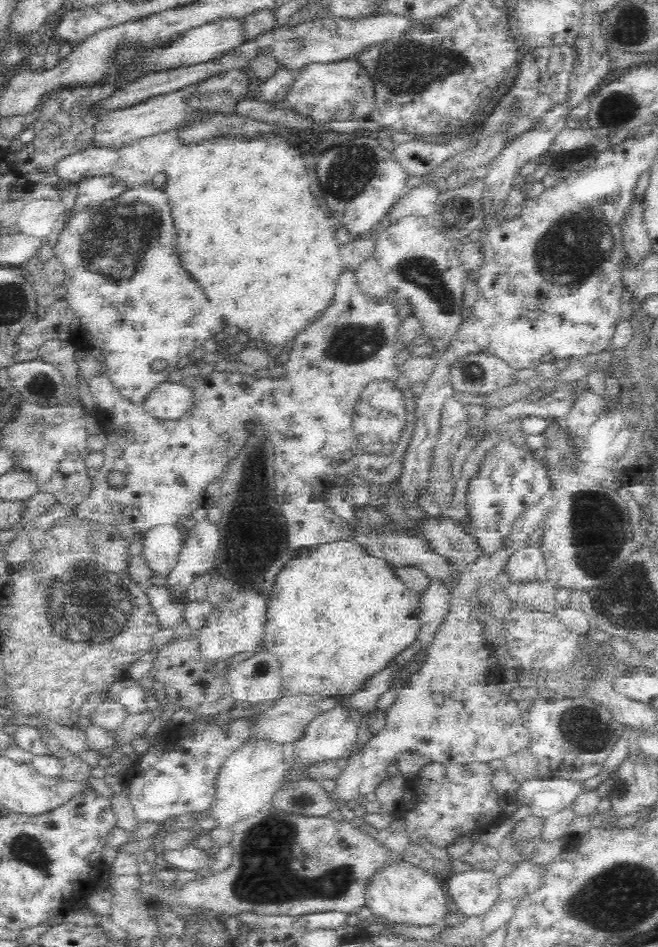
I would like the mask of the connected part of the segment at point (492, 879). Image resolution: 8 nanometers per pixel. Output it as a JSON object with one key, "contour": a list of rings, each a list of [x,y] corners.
{"contour":[[[477,869],[451,874],[445,889],[450,895],[455,917],[472,918],[486,914],[500,896],[499,882],[492,871]]]}

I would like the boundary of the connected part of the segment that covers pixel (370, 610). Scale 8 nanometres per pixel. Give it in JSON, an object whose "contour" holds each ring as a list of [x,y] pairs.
{"contour":[[[346,540],[320,544],[292,559],[276,576],[268,596],[262,648],[277,656],[285,694],[352,696],[367,679],[384,670],[418,636],[421,620],[416,615],[417,593],[410,590],[385,560],[368,556]]]}

